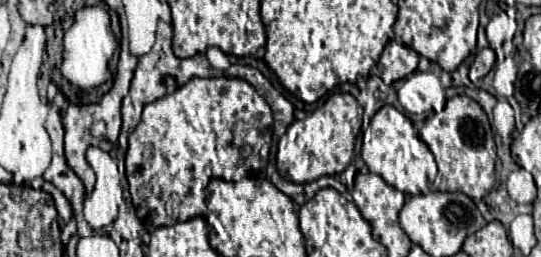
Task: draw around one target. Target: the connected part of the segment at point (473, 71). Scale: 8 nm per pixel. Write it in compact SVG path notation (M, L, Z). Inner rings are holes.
M487 47L487 49L481 49L481 51L477 53L477 57L475 57L471 69L469 69L469 79L477 85L477 83L481 81L481 77L485 77L485 75L491 71L493 63L495 63L495 51L489 49L489 47Z

